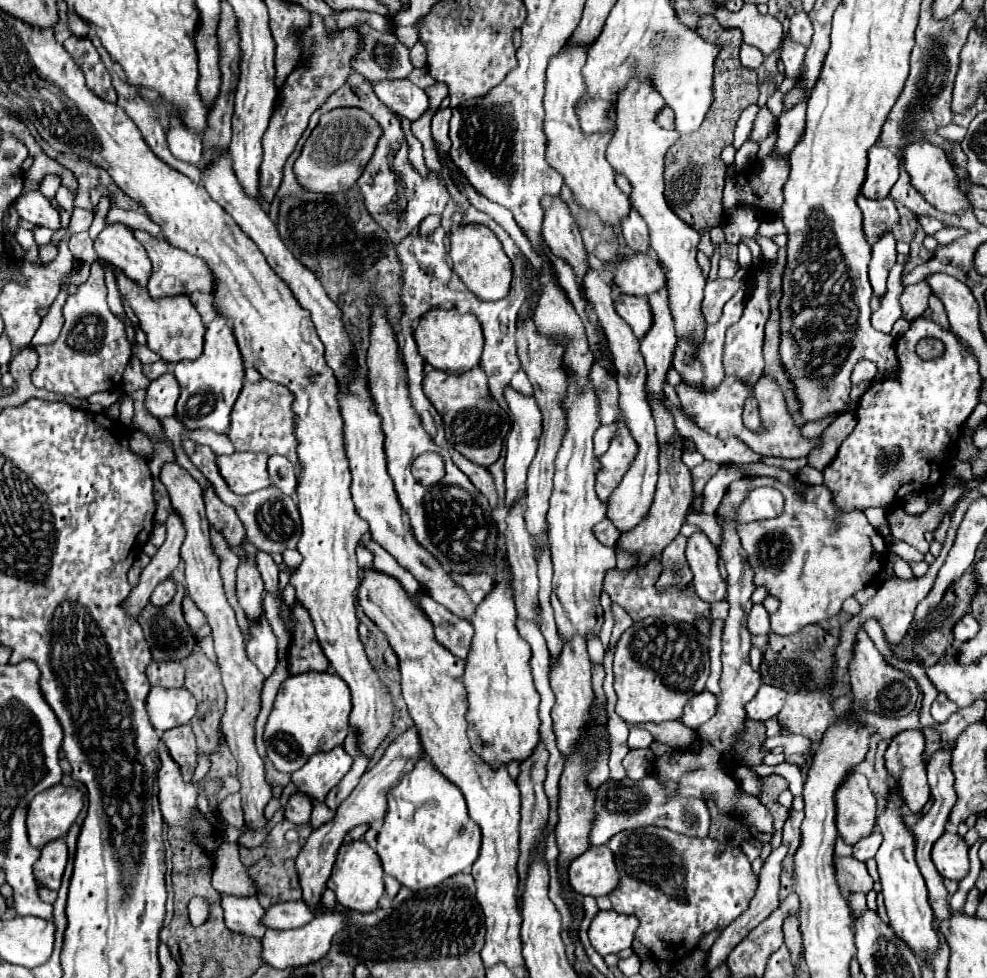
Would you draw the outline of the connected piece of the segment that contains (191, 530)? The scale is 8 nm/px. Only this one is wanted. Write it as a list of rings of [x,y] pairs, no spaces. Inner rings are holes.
[[[165,463],[161,467],[159,479],[167,487],[173,509],[183,517],[183,523],[187,529],[187,537],[181,547],[181,557],[183,557],[185,575],[187,575],[187,595],[205,613],[207,623],[213,629],[215,655],[217,655],[217,663],[219,663],[219,669],[223,675],[223,687],[227,691],[227,711],[221,721],[221,731],[225,735],[225,741],[227,741],[233,757],[239,763],[239,783],[241,783],[239,793],[243,797],[245,821],[255,829],[263,829],[267,825],[267,821],[263,817],[263,807],[271,799],[271,785],[265,781],[263,761],[255,749],[255,719],[261,711],[261,689],[263,689],[265,677],[261,677],[261,673],[257,673],[257,667],[247,657],[243,633],[237,625],[235,613],[233,613],[233,609],[227,601],[225,589],[223,589],[223,581],[219,575],[219,557],[213,553],[213,545],[209,539],[209,521],[205,517],[203,489],[177,463]]]

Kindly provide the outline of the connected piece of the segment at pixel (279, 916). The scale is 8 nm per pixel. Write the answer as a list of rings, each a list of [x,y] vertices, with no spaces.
[[[303,901],[275,903],[265,909],[265,925],[269,929],[295,929],[307,925],[315,913]]]

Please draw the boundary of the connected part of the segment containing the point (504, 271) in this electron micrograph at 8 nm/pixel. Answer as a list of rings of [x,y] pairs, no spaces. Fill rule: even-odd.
[[[471,223],[451,231],[449,257],[453,261],[453,273],[481,301],[499,301],[505,295],[509,295],[511,279],[513,279],[511,259],[505,255],[501,241],[495,237],[495,233],[489,227]]]

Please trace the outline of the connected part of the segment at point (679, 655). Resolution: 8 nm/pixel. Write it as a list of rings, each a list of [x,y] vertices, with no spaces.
[[[669,617],[633,623],[615,647],[615,713],[627,723],[679,721],[683,705],[705,689],[709,677],[707,639],[693,627]]]

